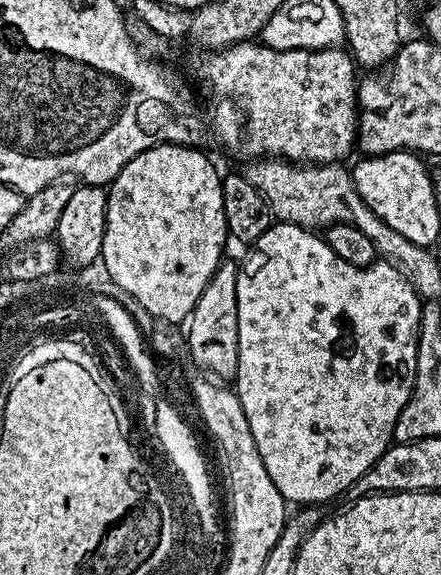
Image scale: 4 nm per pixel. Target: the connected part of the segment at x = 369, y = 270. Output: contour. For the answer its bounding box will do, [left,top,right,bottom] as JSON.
[235,223,423,506]

